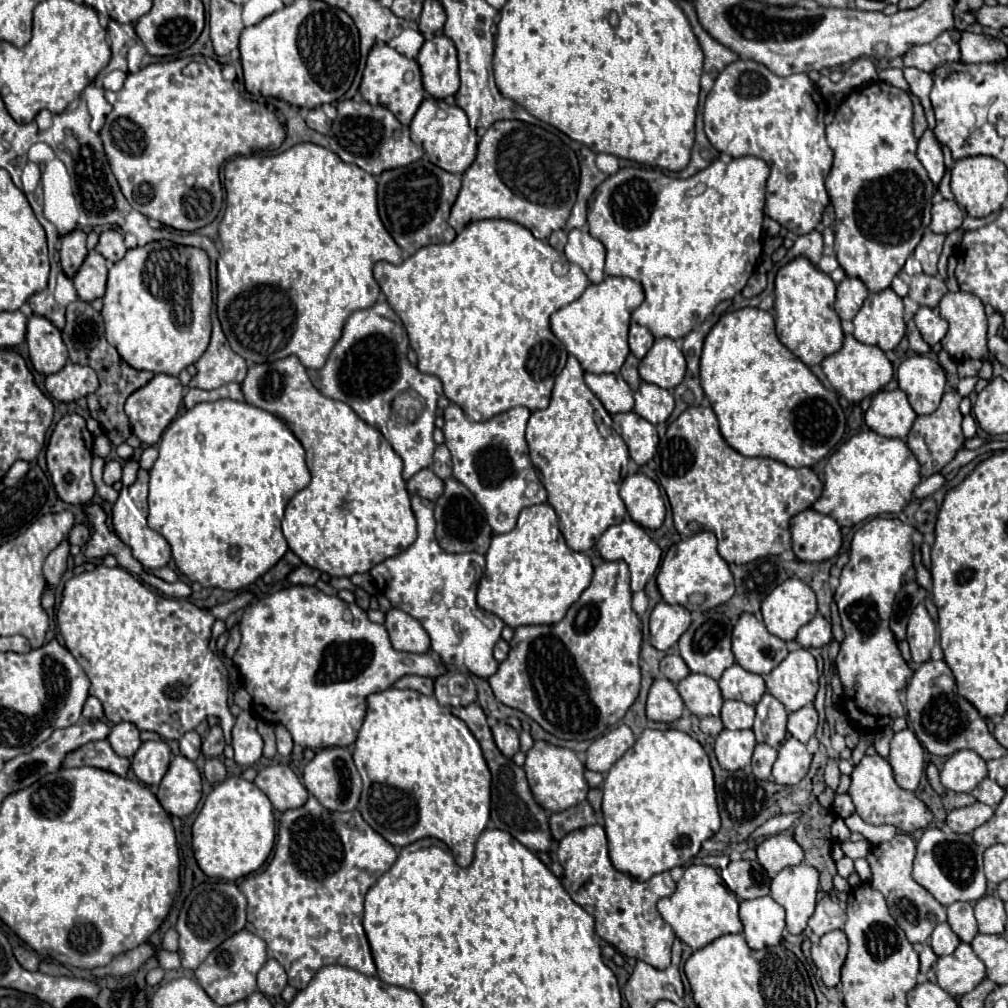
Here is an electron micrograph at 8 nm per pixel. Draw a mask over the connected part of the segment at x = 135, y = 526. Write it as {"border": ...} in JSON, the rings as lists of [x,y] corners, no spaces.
{"border":[[[139,469],[137,481],[131,487],[121,489],[119,499],[113,505],[113,531],[131,547],[133,557],[139,559],[143,563],[143,567],[161,569],[171,561],[171,545],[167,543],[165,537],[161,537],[157,531],[147,527],[147,513],[149,513],[149,505],[147,505],[149,487],[147,487],[147,483],[149,483],[147,471]]]}

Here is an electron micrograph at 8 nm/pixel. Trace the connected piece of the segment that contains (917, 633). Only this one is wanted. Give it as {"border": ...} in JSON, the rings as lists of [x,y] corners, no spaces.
{"border":[[[917,605],[909,617],[907,625],[907,641],[911,647],[911,659],[913,663],[921,665],[931,659],[931,649],[937,639],[937,625],[927,613],[925,605]]]}

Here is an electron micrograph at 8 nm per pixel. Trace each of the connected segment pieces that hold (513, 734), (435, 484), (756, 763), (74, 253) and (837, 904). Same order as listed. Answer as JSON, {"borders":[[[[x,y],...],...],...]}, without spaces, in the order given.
{"borders":[[[[497,723],[493,727],[493,739],[495,739],[499,751],[509,759],[519,751],[519,733],[505,723]]],[[[423,469],[407,481],[407,489],[411,495],[437,501],[437,497],[443,493],[443,481],[431,469]]],[[[757,745],[755,753],[753,753],[753,773],[755,777],[761,777],[761,779],[771,779],[771,767],[777,759],[777,749],[771,747],[771,745]]],[[[75,229],[67,235],[61,237],[61,267],[63,267],[63,273],[67,277],[73,277],[81,263],[85,261],[87,257],[87,247],[85,247],[85,233],[81,229]]],[[[831,895],[823,897],[817,903],[817,909],[809,919],[811,931],[819,937],[839,929],[843,923],[845,923],[845,903],[841,903],[837,897],[831,897]]]]}

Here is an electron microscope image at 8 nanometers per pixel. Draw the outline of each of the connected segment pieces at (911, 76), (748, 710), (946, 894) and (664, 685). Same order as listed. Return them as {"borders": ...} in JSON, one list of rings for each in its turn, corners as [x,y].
{"borders":[[[[903,67],[903,73],[905,73],[905,79],[907,79],[909,87],[911,87],[911,93],[919,97],[919,101],[921,101],[921,105],[925,109],[929,129],[935,129],[935,113],[933,113],[931,101],[929,101],[929,91],[933,87],[931,75],[925,73],[925,71],[917,71],[915,67]]],[[[725,701],[721,709],[721,719],[725,729],[751,729],[755,709],[743,701]]],[[[929,827],[917,841],[913,879],[945,907],[955,901],[979,901],[987,893],[987,881],[983,875],[983,851],[985,849],[977,845],[971,835]]],[[[665,677],[655,679],[647,697],[647,719],[673,723],[683,715],[683,711],[685,711],[685,703],[675,683],[671,683]]]]}

